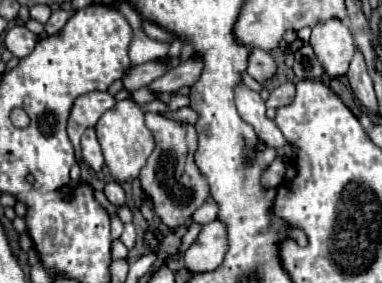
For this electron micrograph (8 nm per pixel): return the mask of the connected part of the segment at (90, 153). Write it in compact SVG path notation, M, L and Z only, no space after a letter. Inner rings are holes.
M86 129L82 135L82 159L84 163L88 163L94 171L100 171L104 165L104 157L102 157L102 149L100 143L96 139L96 131L94 129Z

